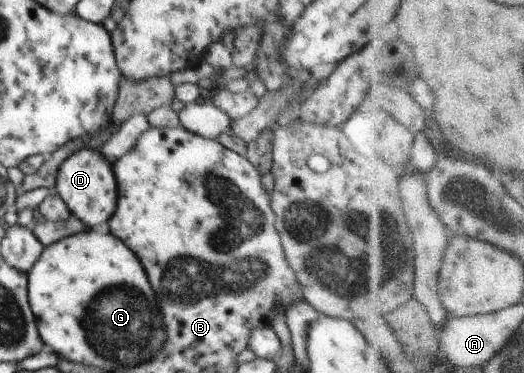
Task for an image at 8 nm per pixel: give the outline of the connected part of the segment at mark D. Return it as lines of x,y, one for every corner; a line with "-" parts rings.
81,147
59,166
54,190
67,204
71,215
80,219
89,229
109,221
114,214
118,189
112,165
99,150

